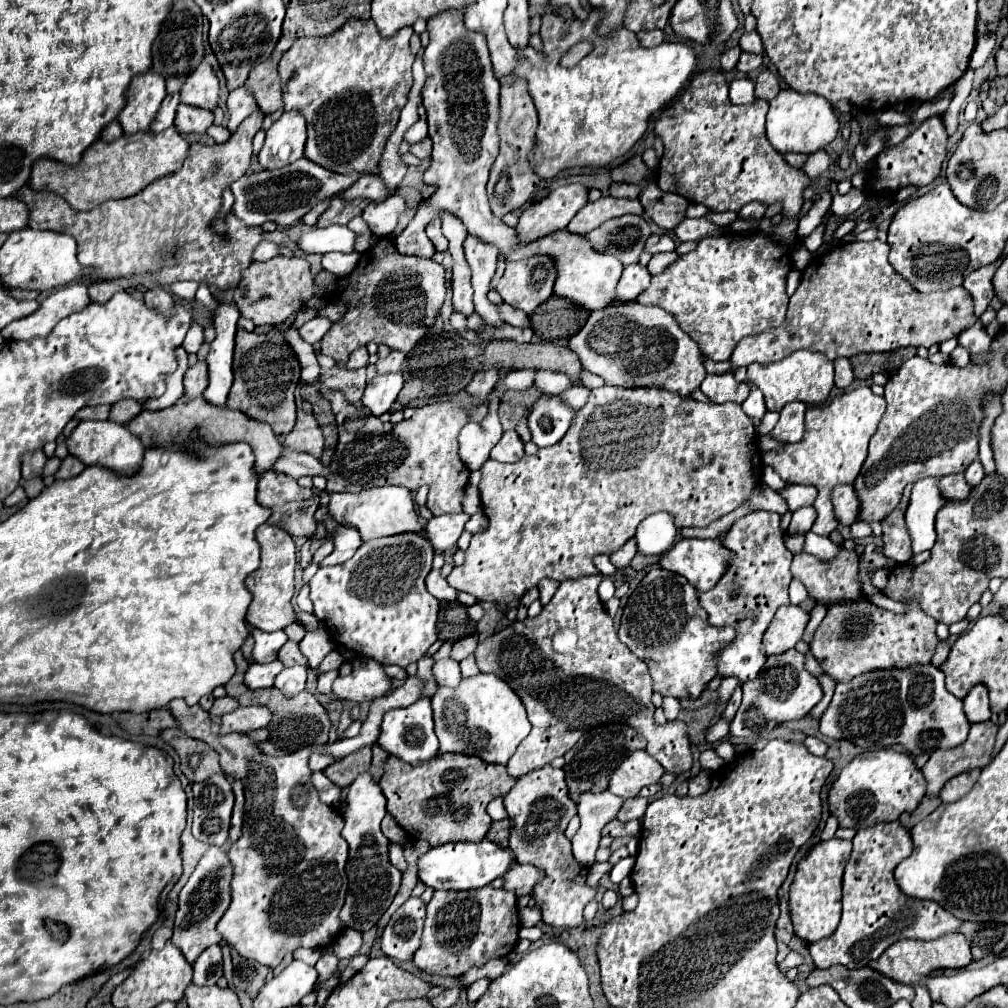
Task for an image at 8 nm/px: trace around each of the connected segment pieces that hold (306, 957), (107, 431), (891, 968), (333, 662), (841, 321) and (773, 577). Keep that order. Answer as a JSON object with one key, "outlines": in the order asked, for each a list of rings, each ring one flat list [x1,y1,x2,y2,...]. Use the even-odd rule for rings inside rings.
{"outlines":[[[297,948,294,951,293,956,295,960,300,960,310,966,315,966,319,958,322,956,322,951,320,949]],[[111,420,79,422,79,426,67,438,67,448,69,448,69,454,79,458,85,466,99,464,99,466,117,470,121,474,131,474,133,470,137,470,145,452,145,446,141,444,141,440,137,440,137,436,133,436,123,424,113,424]],[[945,934,937,940,923,942,923,940,899,940,893,946,889,946,881,958,877,958,873,964,869,964,873,970,881,972,883,976,901,982,901,984,917,984,925,976,929,976,933,970,945,970,945,968,965,968,971,962,971,946,961,934]],[[333,650,333,652,329,652,329,654,325,656,325,660,319,664,319,670,321,670,321,672,339,670,341,664,343,664,343,656,341,656,337,650]],[[871,240,871,242,843,244,825,252,821,258,819,256,813,258,803,272,797,292,789,300,785,322,757,336,743,338,731,356,733,370,737,370,739,366,749,366,753,362,759,364,777,362,803,348,811,352,821,352,829,360,841,356,849,358,857,352,889,352,901,346,929,348,931,344,941,344,949,338,957,338,963,328,969,328,971,324,977,322,977,316,973,314,973,300,963,286,951,288,947,292,921,294,893,270,893,266,887,262,887,254,889,254,889,246,885,242]],[[751,512,731,524,721,544,735,552,729,568,717,582,717,586,699,596,701,606,709,614,709,624,717,628,733,626,737,638,733,644,723,648,717,656,717,668,721,676,737,676,739,680,753,680,765,664,761,652,761,638,769,626,775,610,787,606,789,602,789,582,791,582,791,560,793,554,783,542,783,530,779,526,781,516,777,512]]]}

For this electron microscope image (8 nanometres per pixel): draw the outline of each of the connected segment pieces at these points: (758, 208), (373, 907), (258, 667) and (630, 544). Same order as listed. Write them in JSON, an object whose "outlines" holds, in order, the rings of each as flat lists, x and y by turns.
{"outlines":[[[747,204,741,208,739,216,741,218,757,218,761,220,765,216,765,210,767,210,767,204]],[[365,772,357,776,357,780,349,788,347,796,347,810,345,810,345,828,343,838,349,842,349,860,347,860,347,878,349,878,349,890,345,896,345,904,339,912,343,928,353,928,359,932,371,930,383,912,393,902,399,884,401,884,401,872,389,864,387,848,389,840,381,834,381,820,385,816,385,796,371,780,371,776]],[[273,660,267,664,251,664,245,674,245,684,253,690,269,688,273,686,273,680,281,670,283,670,283,664,279,660]],[[631,538,631,540,627,540,617,552,611,554,611,562,613,562,617,568,625,568,625,566,629,566,631,558,635,556,635,552,637,552,637,542,635,542,635,538]]]}

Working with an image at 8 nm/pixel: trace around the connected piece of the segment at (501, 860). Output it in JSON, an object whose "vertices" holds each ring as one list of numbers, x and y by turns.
{"vertices":[[485,838,481,842,447,842,433,846,417,860,417,868,419,880,433,890,473,890,503,876,509,870,511,860,513,856,507,850]]}

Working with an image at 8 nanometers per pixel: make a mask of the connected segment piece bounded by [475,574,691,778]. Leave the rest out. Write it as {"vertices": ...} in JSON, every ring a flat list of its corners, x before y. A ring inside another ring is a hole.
{"vertices":[[591,574,561,582,539,616,525,618,523,622,517,620,477,646,475,656,479,670,497,674,517,692,533,726,507,762,509,776,519,778,543,768,553,758,571,750,585,730,595,728,599,722,625,722,637,728,637,732,647,738,645,750,653,754,667,772,679,776,691,768,687,726,679,720,655,726,647,664,637,660,637,656,617,640,613,620,597,594,601,580,603,574]]}

